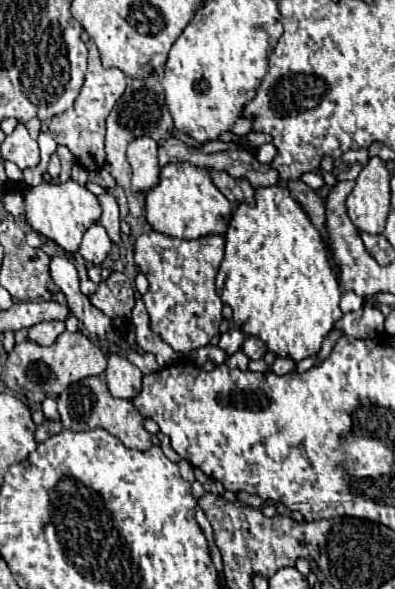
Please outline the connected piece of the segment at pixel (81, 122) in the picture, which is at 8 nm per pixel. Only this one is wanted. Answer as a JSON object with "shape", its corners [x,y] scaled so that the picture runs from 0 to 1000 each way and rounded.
{"shape":[[[228,68],[223,71],[223,119],[213,132],[213,146],[187,173],[182,183],[167,190],[147,194],[137,204],[127,204],[127,228],[137,238],[157,248],[167,248],[192,272],[218,285],[218,289],[253,289],[263,282],[263,228],[268,228],[268,197],[299,173],[299,166],[319,153],[319,126],[294,115],[263,115],[253,105],[253,92],[243,75]]]}

